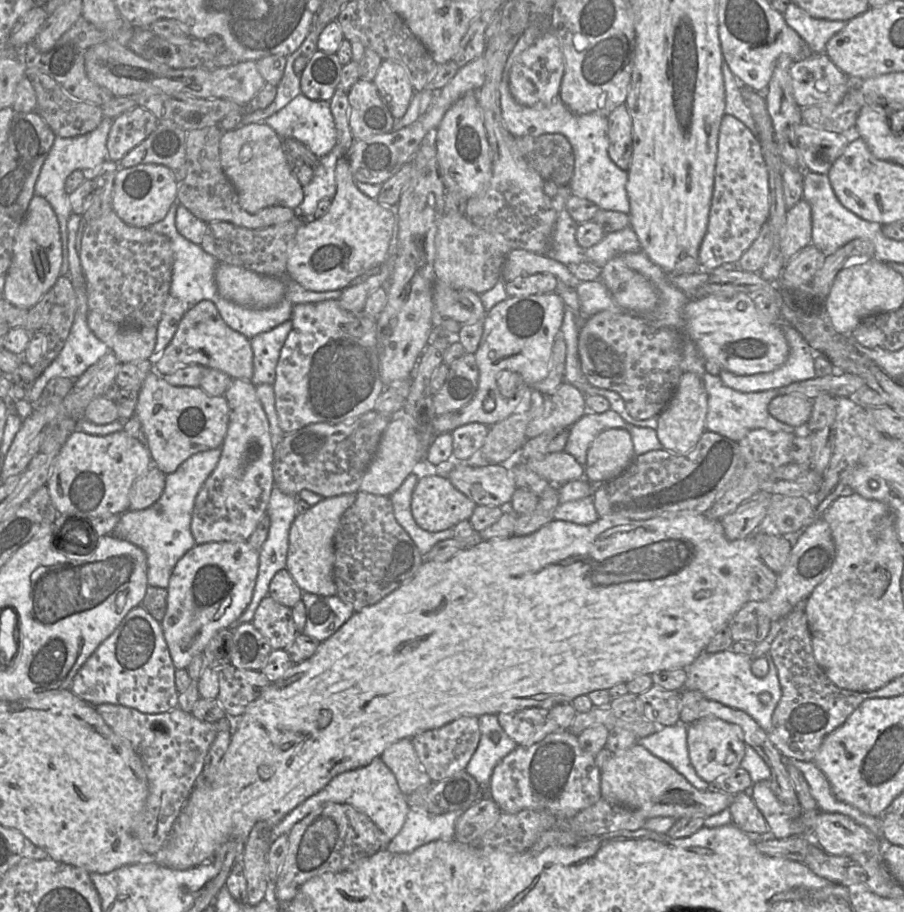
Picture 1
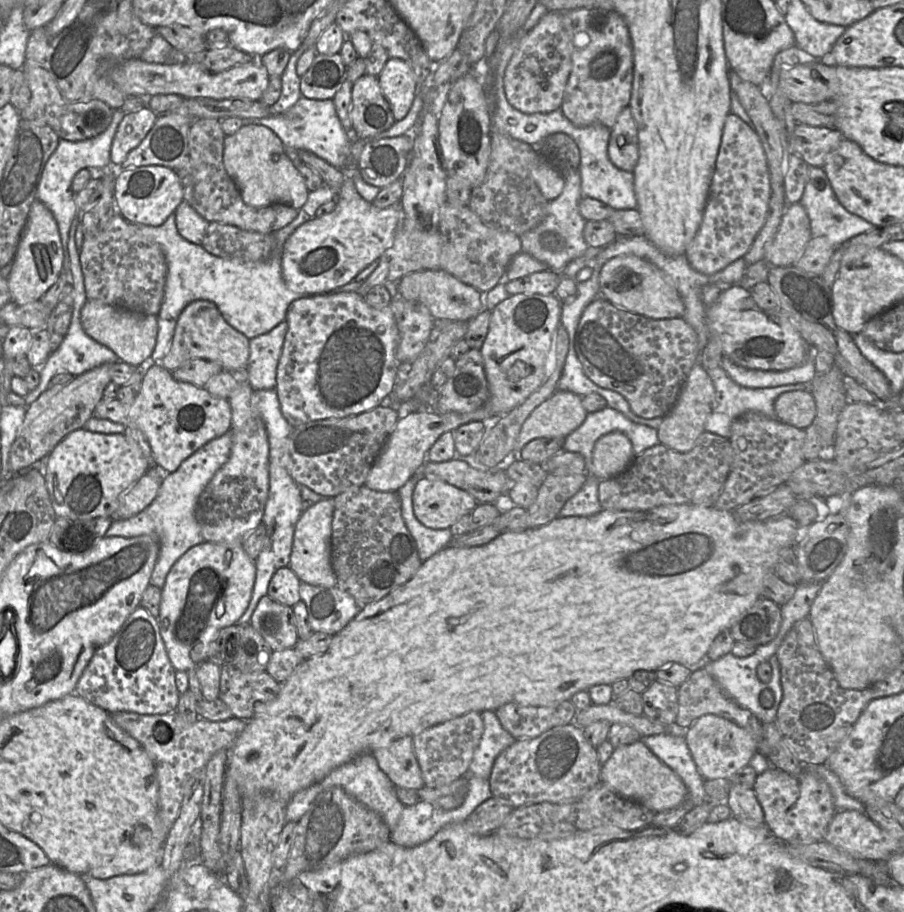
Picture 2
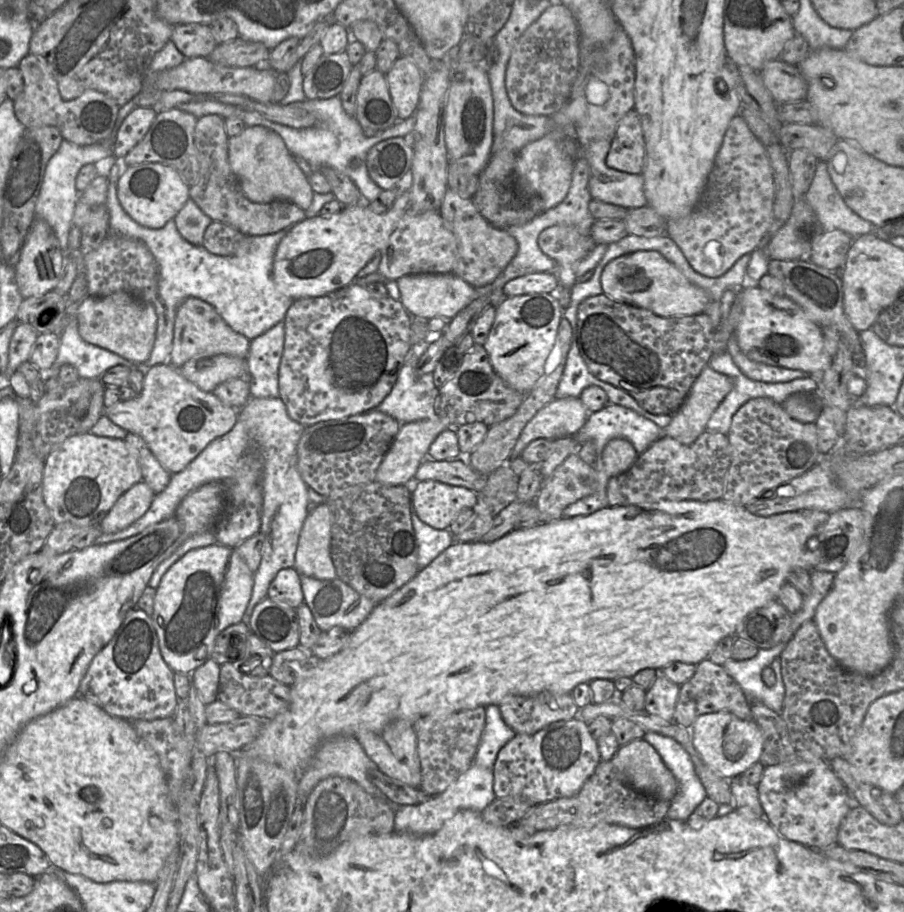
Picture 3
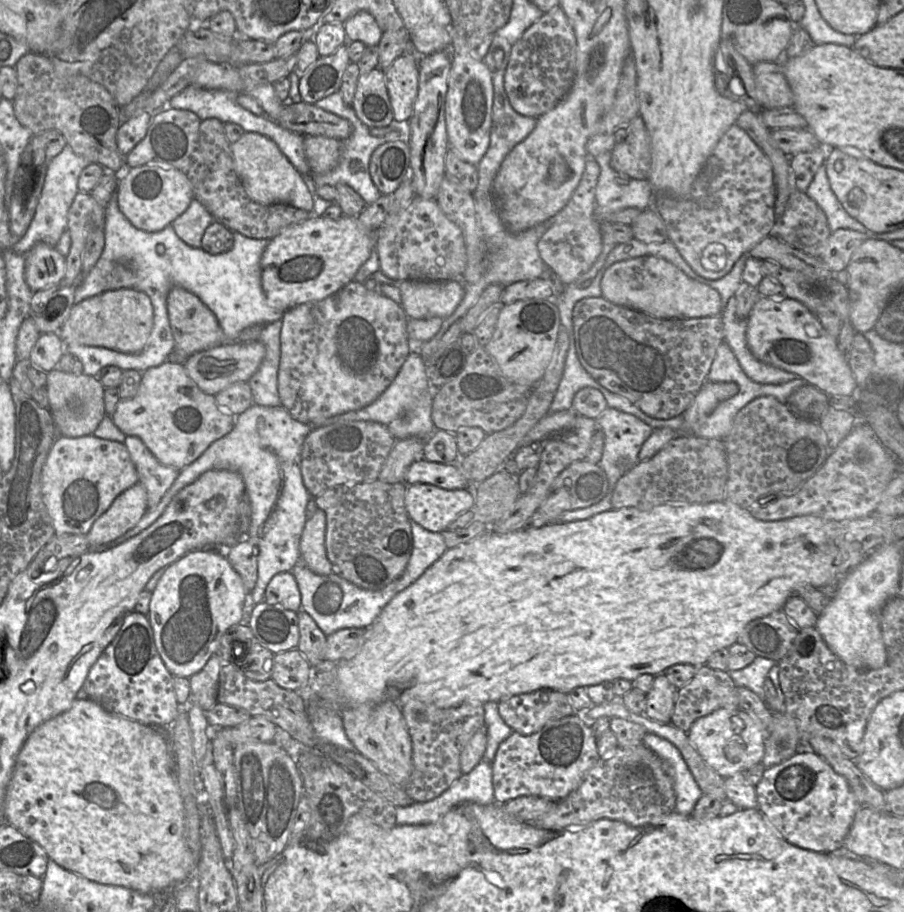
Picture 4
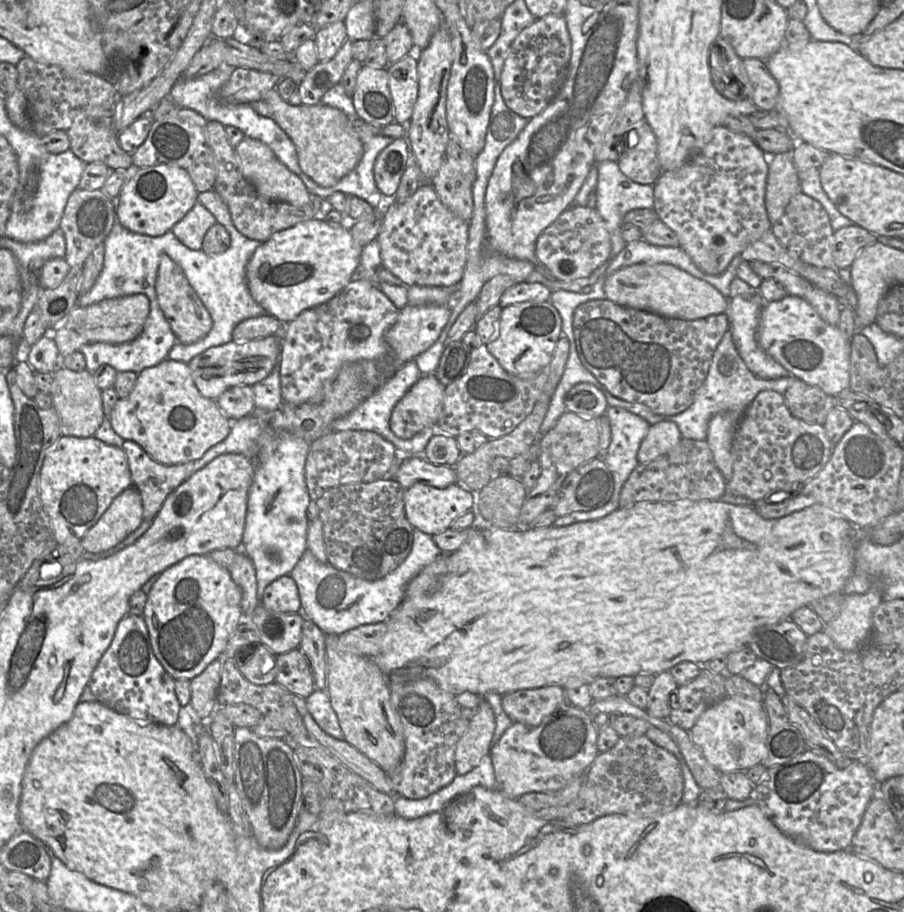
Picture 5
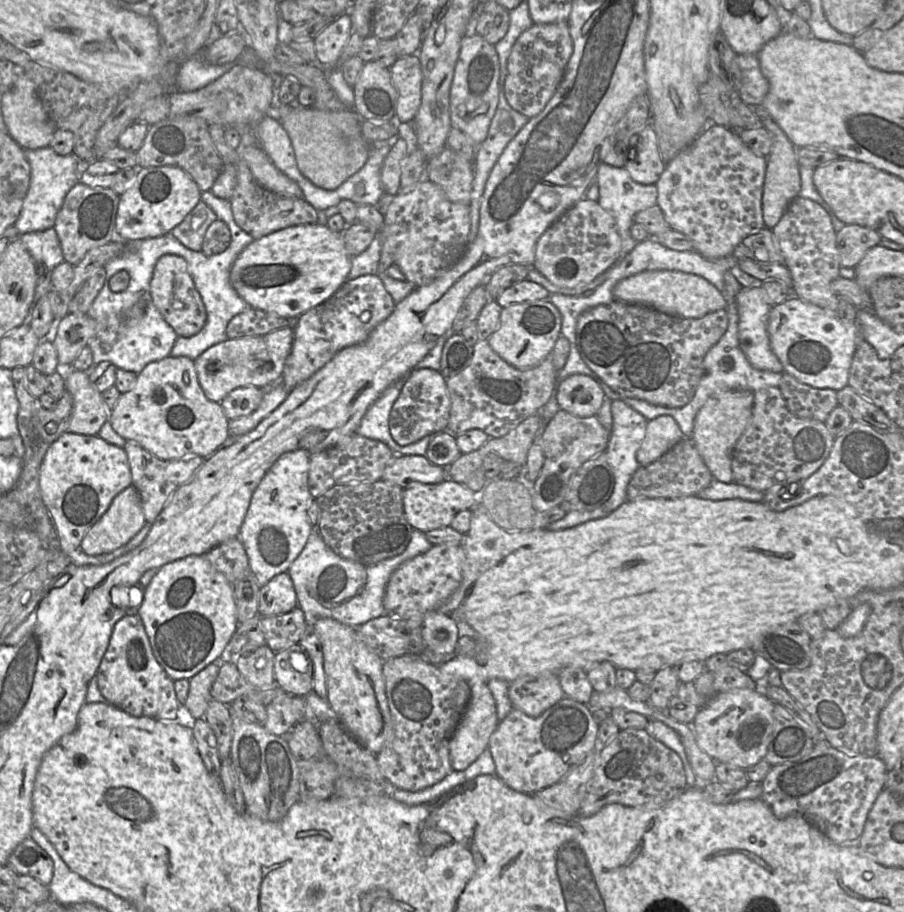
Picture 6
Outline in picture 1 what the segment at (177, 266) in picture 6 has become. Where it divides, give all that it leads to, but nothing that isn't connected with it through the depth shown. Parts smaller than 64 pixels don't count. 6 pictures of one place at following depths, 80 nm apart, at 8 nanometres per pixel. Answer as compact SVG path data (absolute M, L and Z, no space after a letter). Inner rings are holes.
M202 300L182 317L172 340L160 355L148 358L154 370L161 376L175 372L191 364L217 369L232 379L251 381L253 375L253 351L250 339L231 329L222 319L217 307L210 300Z

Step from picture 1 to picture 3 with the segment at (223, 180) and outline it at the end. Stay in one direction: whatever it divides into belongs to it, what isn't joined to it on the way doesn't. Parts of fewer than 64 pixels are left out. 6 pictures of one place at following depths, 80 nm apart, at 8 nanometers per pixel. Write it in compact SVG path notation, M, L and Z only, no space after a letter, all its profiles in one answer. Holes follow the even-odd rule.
M207 115L197 119L193 142L199 163L199 172L197 182L189 187L190 199L213 221L229 225L246 236L272 234L291 228L307 218L305 211L291 202L254 203L245 196L240 182L229 164L228 136L224 120L218 115Z

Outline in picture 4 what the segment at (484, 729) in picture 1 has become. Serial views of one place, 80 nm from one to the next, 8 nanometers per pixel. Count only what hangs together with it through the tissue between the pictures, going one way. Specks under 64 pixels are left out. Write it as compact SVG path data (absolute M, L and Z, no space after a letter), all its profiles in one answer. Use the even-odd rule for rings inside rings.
M488 701L484 703L485 728L487 730L487 745L482 761L492 763L495 758L497 748L506 738L508 738L513 729L508 726L501 718L498 710L498 703Z

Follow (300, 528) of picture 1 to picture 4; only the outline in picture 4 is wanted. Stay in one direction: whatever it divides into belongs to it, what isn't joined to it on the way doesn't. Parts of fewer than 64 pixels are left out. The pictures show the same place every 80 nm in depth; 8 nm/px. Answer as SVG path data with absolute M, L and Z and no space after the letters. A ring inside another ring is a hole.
M318 509L313 517L306 521L300 541L301 562L319 575L333 573L326 550L326 526L326 514Z

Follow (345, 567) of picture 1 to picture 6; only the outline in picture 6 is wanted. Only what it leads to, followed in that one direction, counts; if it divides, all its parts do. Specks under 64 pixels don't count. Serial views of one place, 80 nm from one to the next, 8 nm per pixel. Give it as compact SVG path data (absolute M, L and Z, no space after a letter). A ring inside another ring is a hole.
M383 479L334 486L315 500L319 507L319 522L315 530L336 554L363 565L373 565L400 555L415 530L405 518L403 490Z

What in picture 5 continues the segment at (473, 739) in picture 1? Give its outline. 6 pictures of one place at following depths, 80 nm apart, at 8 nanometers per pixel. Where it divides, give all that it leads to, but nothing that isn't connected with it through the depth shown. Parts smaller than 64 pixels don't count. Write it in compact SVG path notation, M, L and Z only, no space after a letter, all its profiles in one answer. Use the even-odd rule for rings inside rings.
M429 678L403 683L390 680L389 689L391 704L403 727L405 753L399 767L387 775L396 795L414 800L426 798L448 785L457 775L456 744L484 698L468 691L453 695Z

